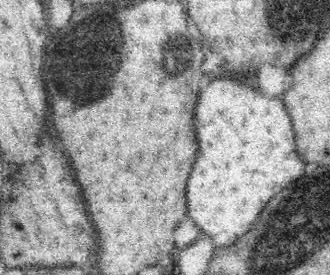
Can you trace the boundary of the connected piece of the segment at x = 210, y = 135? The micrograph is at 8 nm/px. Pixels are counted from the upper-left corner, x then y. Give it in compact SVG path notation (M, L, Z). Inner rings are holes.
M226 73L220 74L220 79L214 79L200 91L200 97L198 97L198 103L196 103L196 109L194 109L194 129L196 129L196 137L198 137L198 157L196 157L196 163L194 163L194 169L190 173L190 179L188 179L188 187L186 187L186 197L188 197L188 217L200 227L202 233L206 233L206 236L212 238L214 242L214 248L220 248L224 245L232 245L230 241L238 241L246 231L250 231L250 227L256 223L256 219L260 217L260 211L266 207L266 203L278 193L282 191L288 183L292 183L294 179L298 179L302 175L302 169L304 169L304 163L302 159L296 155L296 137L294 137L294 130L292 126L292 120L284 102L280 101L279 97L272 97L268 99L259 89L252 88L241 79L235 79L230 77L224 77Z

